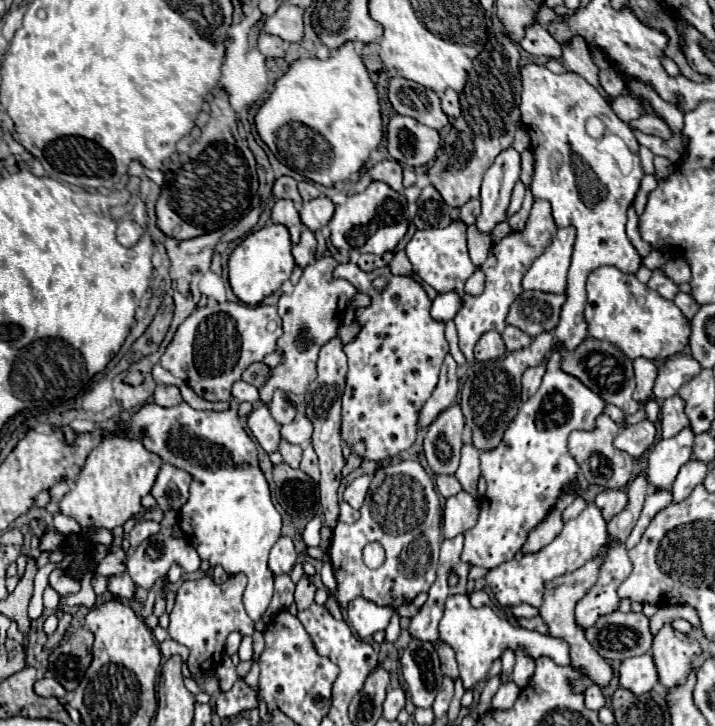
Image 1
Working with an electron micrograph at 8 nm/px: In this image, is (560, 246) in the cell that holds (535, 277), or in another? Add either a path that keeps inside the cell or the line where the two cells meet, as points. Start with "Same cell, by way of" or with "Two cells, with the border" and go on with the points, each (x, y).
Same cell, by way of (551, 261)

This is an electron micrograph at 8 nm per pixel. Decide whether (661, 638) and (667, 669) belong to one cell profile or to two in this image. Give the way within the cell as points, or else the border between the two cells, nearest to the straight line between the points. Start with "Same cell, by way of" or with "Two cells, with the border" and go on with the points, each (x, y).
Same cell, by way of (671, 666)

